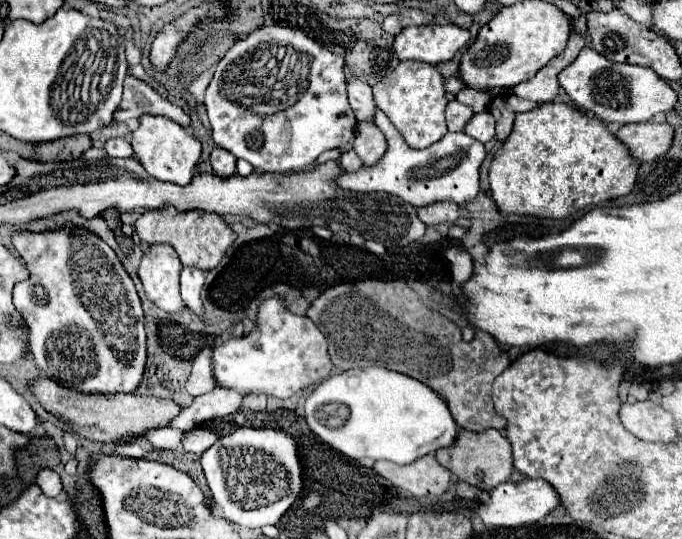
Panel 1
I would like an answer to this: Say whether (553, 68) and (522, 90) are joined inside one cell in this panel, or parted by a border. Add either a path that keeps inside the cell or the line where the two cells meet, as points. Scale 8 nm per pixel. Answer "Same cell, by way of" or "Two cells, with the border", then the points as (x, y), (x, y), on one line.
Same cell, by way of (537, 81)

